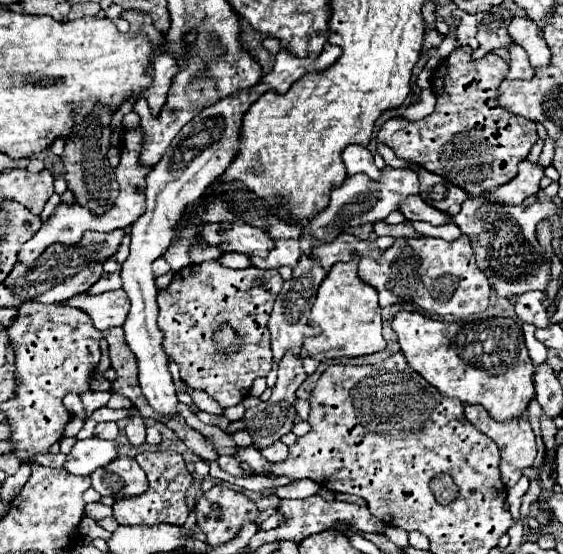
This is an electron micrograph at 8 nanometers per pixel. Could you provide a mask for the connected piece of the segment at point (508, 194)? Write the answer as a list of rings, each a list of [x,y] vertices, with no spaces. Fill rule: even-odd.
[[[529,159],[521,161],[519,165],[519,173],[517,177],[513,177],[513,181],[497,187],[491,195],[489,201],[493,203],[511,203],[511,205],[519,205],[523,203],[529,195],[535,195],[539,191],[539,181],[543,177],[543,167],[539,163],[531,163]]]

